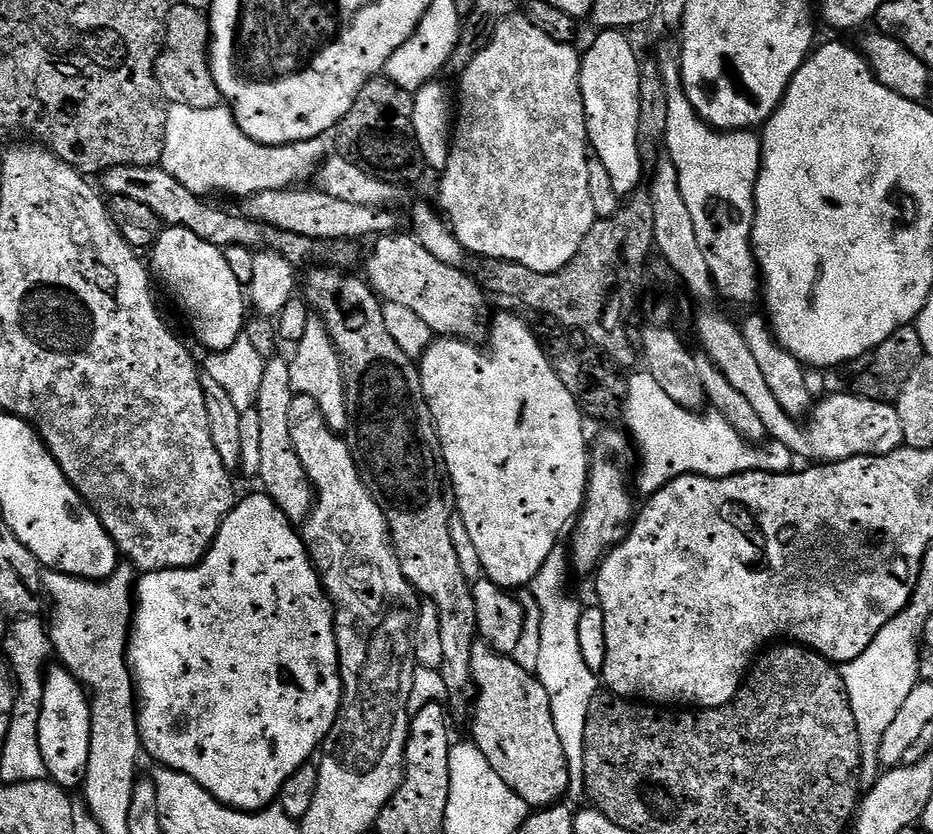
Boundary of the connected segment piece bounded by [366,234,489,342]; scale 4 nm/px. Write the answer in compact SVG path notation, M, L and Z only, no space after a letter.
M385 234L375 241L368 256L366 279L373 292L387 303L406 306L419 314L426 326L440 338L459 338L469 342L486 332L484 311L489 297L480 286L480 281L468 276L463 267L438 262L415 235Z

